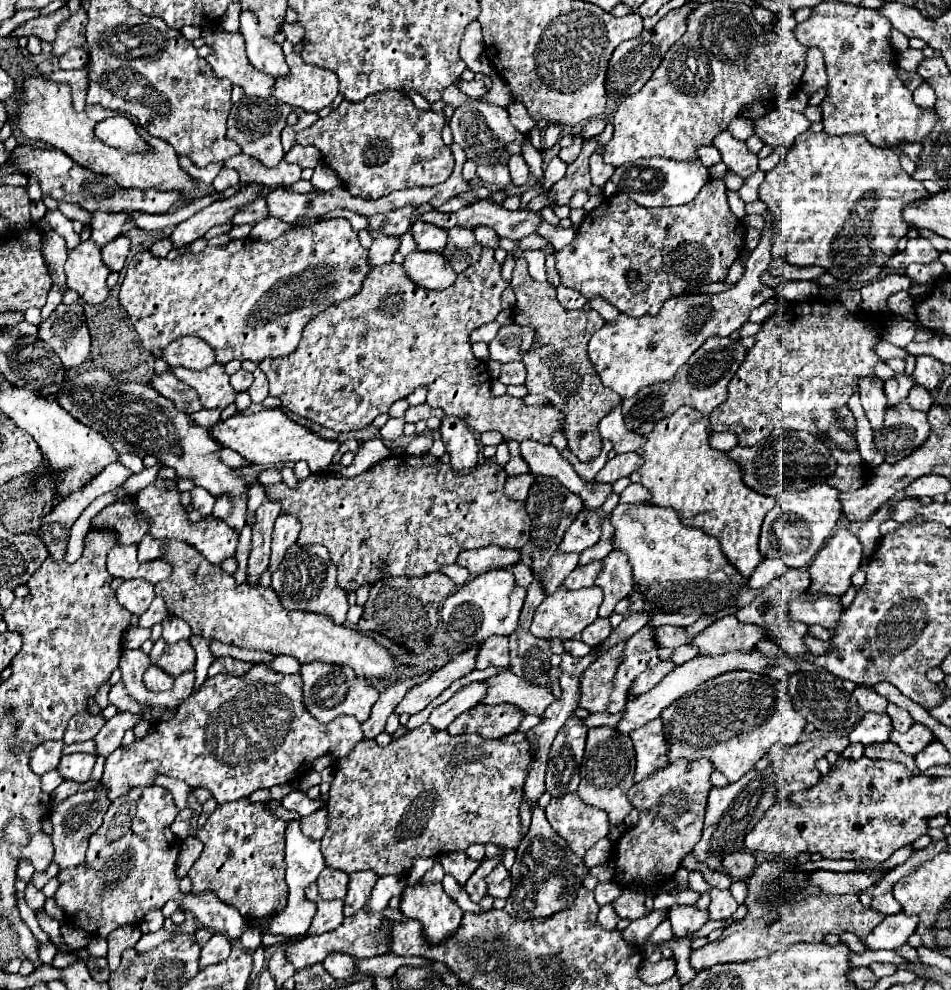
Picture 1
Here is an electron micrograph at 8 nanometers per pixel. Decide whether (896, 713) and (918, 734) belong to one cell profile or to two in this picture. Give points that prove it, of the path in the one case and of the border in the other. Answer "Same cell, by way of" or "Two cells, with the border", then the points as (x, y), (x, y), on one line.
Two cells, with the border (894, 728), (895, 731), (899, 731), (899, 733), (906, 733), (916, 723)

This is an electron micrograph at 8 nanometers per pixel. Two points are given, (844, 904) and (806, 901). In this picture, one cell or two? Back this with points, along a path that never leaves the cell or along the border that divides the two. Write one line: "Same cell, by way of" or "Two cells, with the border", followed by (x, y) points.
Same cell, by way of (825, 909)

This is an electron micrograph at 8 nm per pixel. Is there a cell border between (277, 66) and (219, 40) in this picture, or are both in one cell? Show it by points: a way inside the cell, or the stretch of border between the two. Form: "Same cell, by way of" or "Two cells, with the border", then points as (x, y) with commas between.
Two cells, with the border (239, 32), (244, 37), (246, 54), (251, 65), (260, 72), (268, 73), (274, 78)

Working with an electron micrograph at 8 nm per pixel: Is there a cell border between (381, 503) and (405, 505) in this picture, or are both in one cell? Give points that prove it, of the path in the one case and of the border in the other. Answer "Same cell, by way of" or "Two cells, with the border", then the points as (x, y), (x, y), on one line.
Same cell, by way of (393, 507)

